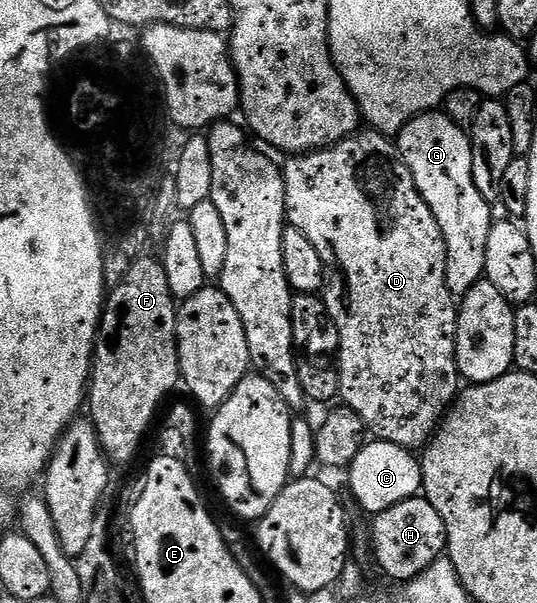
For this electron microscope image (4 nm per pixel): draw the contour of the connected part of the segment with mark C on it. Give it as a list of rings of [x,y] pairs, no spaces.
[[[378,440],[368,441],[361,452],[357,452],[349,468],[351,494],[367,516],[385,512],[385,508],[393,508],[393,504],[401,504],[422,491],[423,468],[420,459],[411,454],[414,453],[408,447]]]

